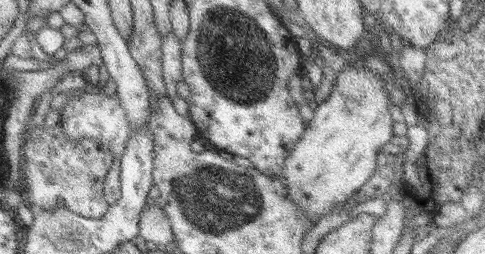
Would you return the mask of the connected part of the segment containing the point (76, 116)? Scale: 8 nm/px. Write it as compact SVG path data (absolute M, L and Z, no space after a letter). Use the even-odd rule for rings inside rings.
M83 91L79 96L74 96L67 100L62 111L55 115L54 120L62 127L64 136L69 141L87 138L97 140L107 146L107 149L112 153L112 164L103 180L102 197L108 205L115 203L119 199L120 193L118 176L120 157L130 136L127 120L125 119L123 108L119 105L119 100L115 95L107 96L103 91L98 91L95 94Z

